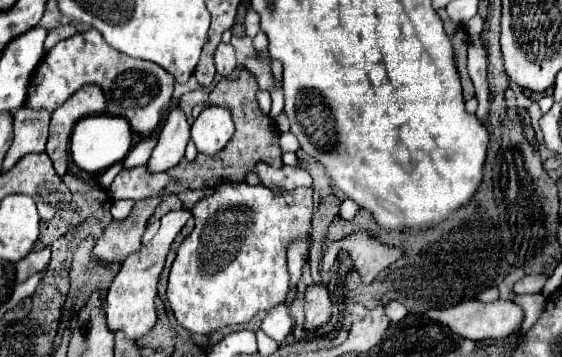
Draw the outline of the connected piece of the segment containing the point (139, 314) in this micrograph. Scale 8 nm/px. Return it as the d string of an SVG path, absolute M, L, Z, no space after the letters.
M179 209L179 211L169 211L167 215L161 217L161 227L157 235L149 241L149 245L141 247L135 255L129 255L121 263L121 271L115 275L109 293L107 293L107 305L105 305L105 319L107 319L107 329L111 333L123 331L123 335L131 341L139 341L145 337L157 323L157 311L155 311L155 297L157 297L157 281L161 275L161 269L165 265L165 257L169 253L169 247L175 239L175 235L181 231L185 221L191 217L189 209Z

